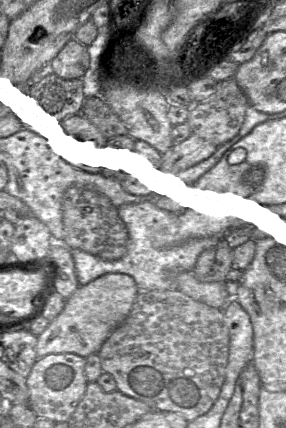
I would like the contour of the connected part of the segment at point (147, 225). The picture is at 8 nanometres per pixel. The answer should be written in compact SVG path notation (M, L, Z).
M152 196L136 198L135 202L123 204L118 214L128 231L127 253L115 261L107 261L80 249L72 249L77 280L80 286L108 273L123 273L131 276L139 292L177 289L176 276L179 272L192 271L198 256L227 238L226 232L215 232L181 242L179 216L175 211L160 208Z

